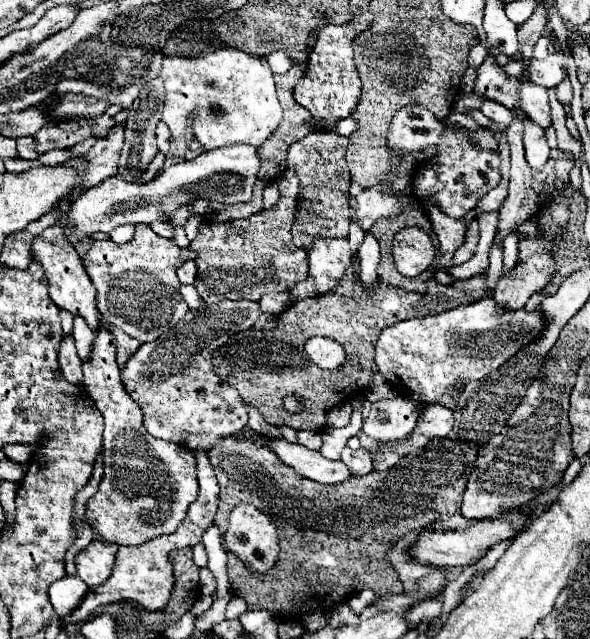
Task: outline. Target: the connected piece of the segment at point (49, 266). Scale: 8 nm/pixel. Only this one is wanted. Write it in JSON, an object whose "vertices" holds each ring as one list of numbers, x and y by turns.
{"vertices":[[63,225,47,227,35,239,35,253,31,253,31,257,39,259,45,267,45,275,47,275,49,285,51,285,51,293,49,293,51,301,57,307,69,311,71,315,81,315,87,321,87,325,93,329,93,333,97,333,101,329,101,315,95,307,95,285,91,285,91,279,87,277,77,251,66,239]]}

